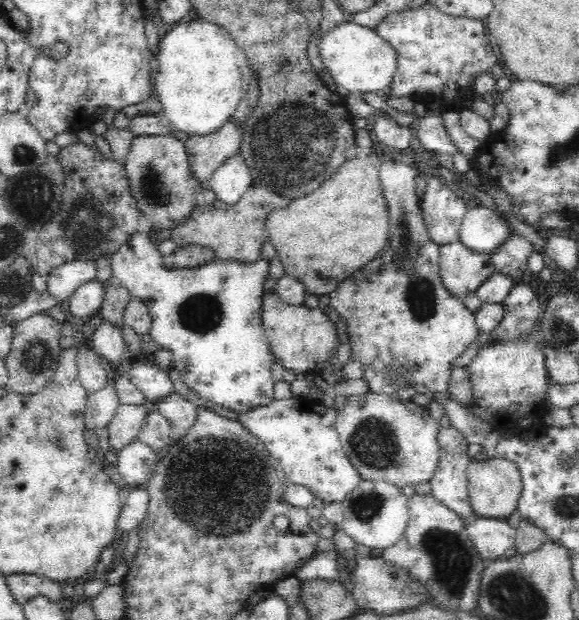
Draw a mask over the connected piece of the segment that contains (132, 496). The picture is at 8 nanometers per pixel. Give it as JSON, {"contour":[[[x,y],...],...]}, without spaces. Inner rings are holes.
{"contour":[[[142,487],[126,488],[123,493],[123,505],[119,513],[117,528],[123,533],[137,529],[143,519],[147,517],[149,496],[148,491]]]}

